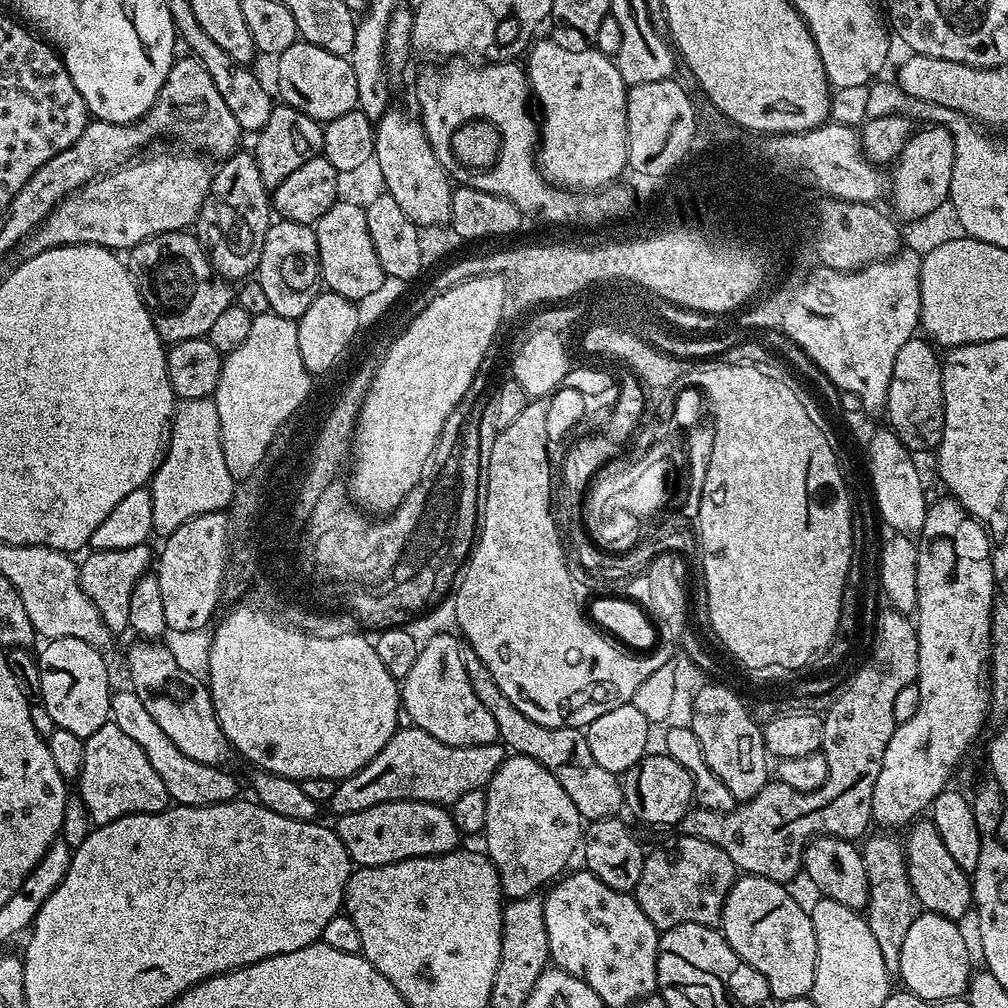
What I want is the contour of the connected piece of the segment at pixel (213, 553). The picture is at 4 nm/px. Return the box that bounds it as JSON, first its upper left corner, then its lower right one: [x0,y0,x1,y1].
[154,511,228,629]

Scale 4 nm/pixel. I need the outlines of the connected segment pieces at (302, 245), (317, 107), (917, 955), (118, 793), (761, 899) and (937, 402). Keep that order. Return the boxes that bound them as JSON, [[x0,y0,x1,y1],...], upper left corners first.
[[254,219,322,320],[274,39,358,122],[898,911,974,1000],[79,722,170,826],[722,875,816,1002],[885,336,944,454]]

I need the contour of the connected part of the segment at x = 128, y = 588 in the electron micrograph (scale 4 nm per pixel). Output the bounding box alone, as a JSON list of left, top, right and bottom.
[79,544,154,634]

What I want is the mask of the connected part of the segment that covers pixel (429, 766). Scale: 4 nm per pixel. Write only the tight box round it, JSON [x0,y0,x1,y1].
[327,726,506,817]

